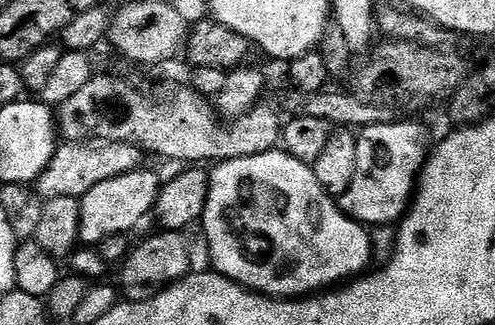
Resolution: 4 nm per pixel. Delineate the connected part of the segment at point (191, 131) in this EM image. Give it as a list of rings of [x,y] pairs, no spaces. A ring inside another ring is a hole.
[[[98,73],[59,107],[55,121],[65,142],[126,142],[173,162],[216,164],[266,154],[280,143],[282,115],[265,105],[252,106],[245,114],[222,121],[214,103],[190,90],[188,85],[181,84],[178,90],[161,90],[153,95],[140,94],[121,78]]]

